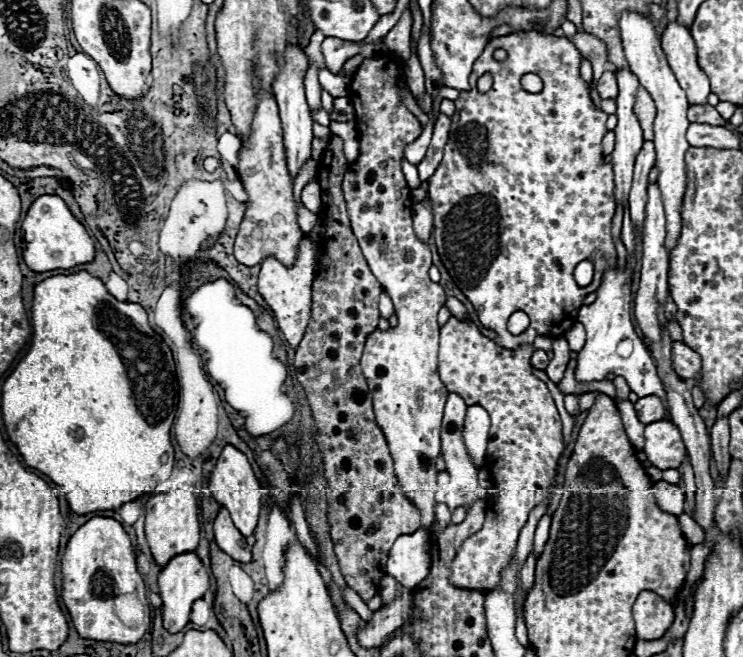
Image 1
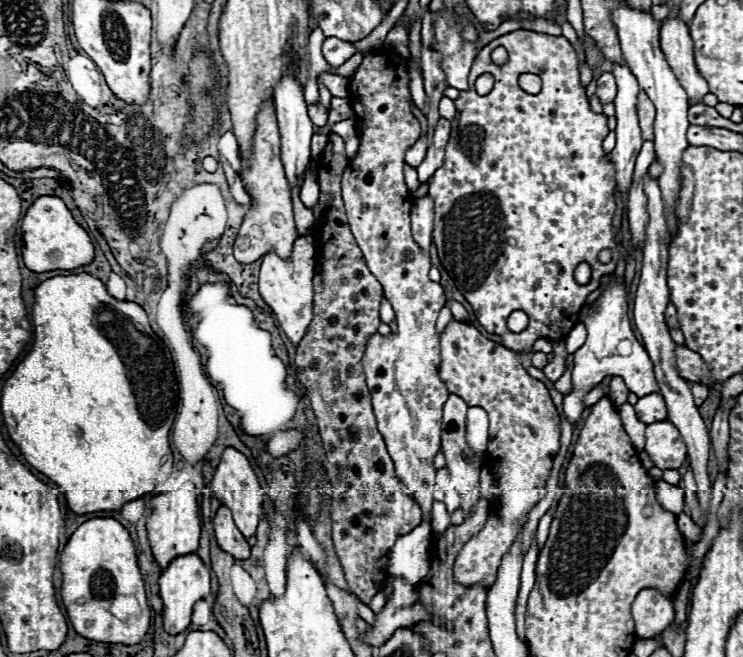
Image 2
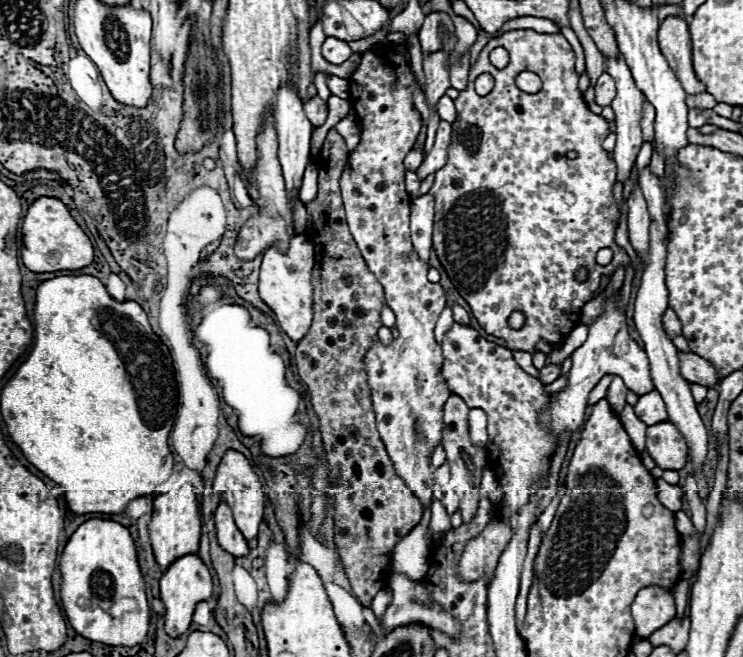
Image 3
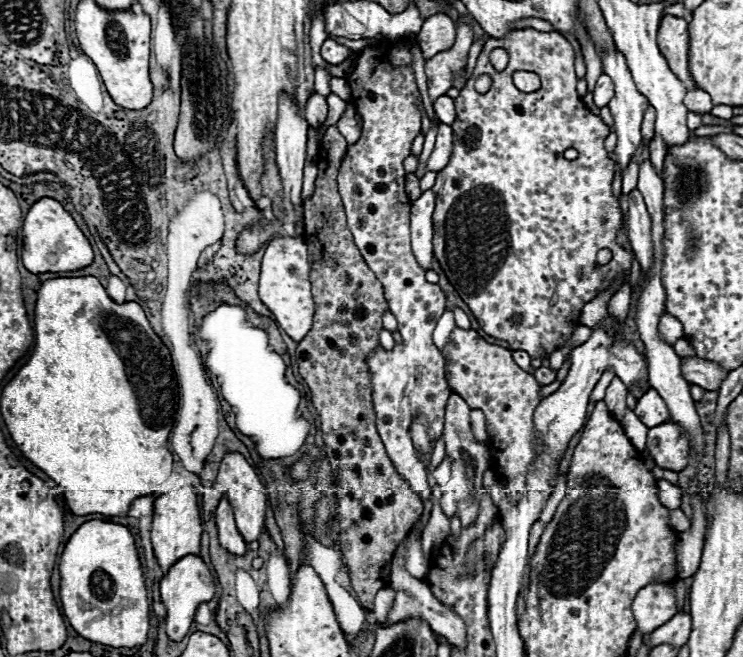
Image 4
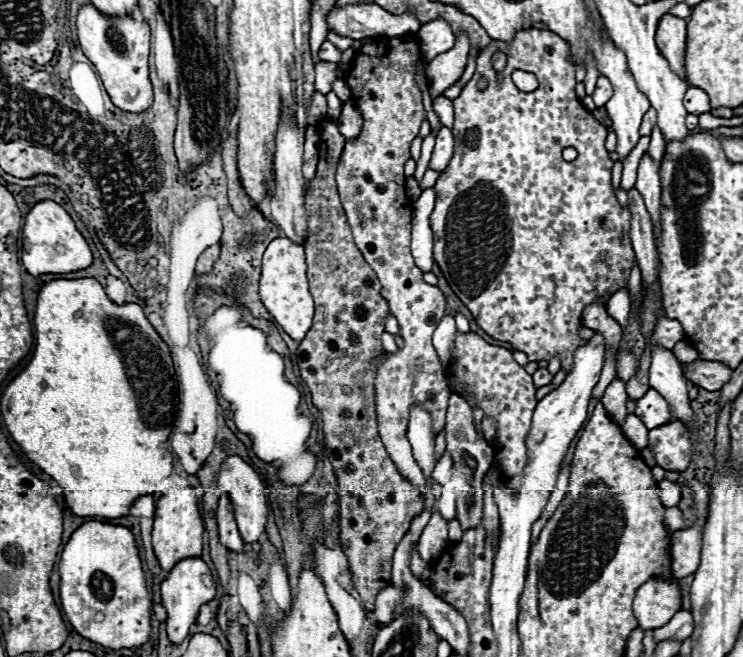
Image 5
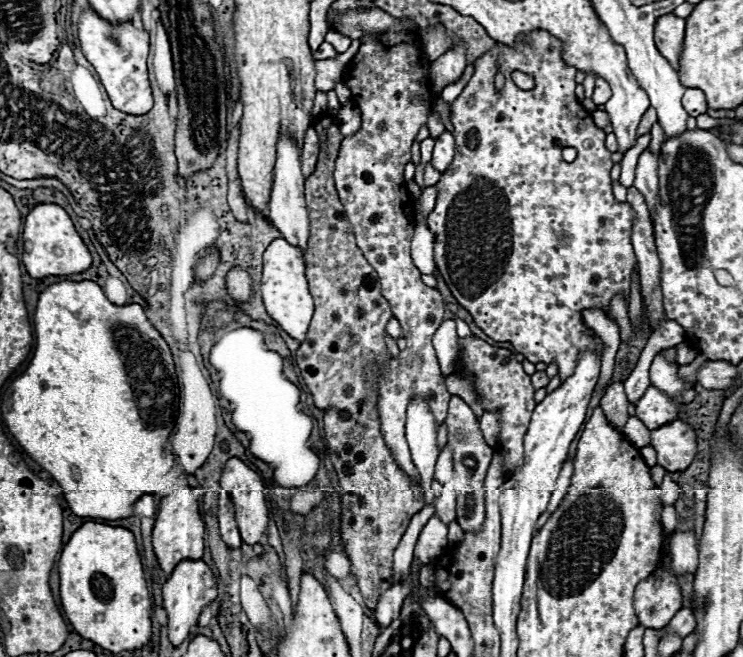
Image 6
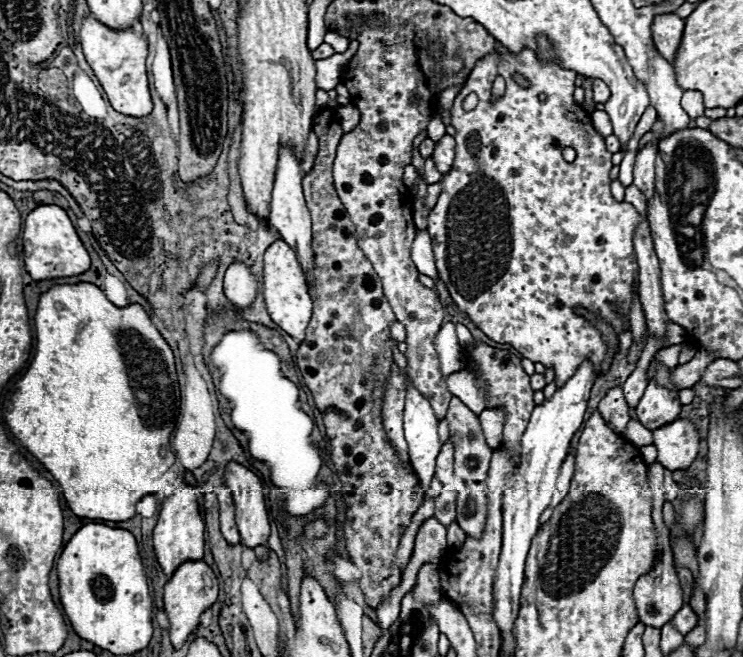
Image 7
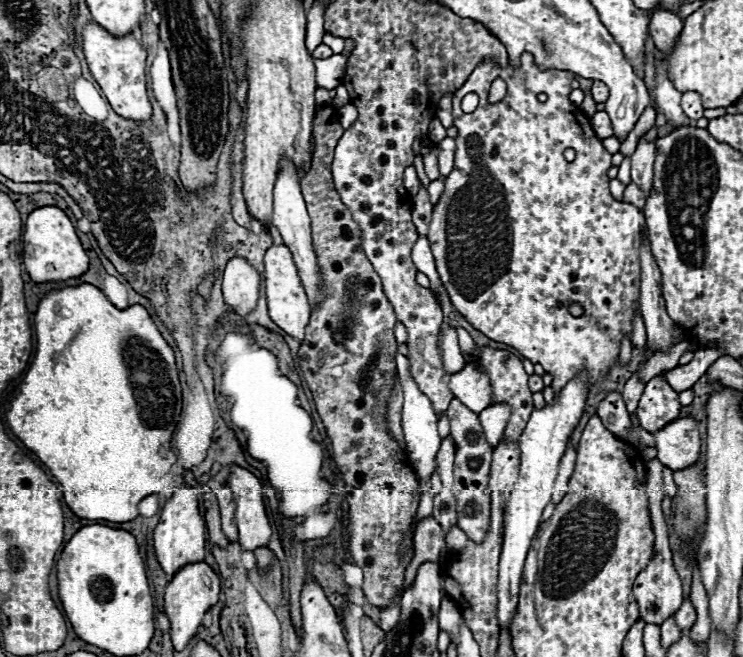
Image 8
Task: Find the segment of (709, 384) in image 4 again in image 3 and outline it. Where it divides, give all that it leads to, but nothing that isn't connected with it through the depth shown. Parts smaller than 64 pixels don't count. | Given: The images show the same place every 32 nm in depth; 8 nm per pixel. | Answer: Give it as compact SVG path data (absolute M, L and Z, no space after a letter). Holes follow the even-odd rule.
M692 352L678 354L678 356L680 356L680 372L688 382L700 384L706 388L718 388L722 376L710 362L706 362L704 358L700 358L698 354L692 354Z

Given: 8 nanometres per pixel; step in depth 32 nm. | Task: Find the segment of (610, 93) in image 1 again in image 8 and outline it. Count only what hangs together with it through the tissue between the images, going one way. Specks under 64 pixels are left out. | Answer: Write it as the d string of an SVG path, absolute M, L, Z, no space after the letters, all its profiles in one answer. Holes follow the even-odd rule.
M594 80L590 92L592 92L592 98L596 102L606 102L606 98L608 98L608 86L604 82L600 82L600 80Z

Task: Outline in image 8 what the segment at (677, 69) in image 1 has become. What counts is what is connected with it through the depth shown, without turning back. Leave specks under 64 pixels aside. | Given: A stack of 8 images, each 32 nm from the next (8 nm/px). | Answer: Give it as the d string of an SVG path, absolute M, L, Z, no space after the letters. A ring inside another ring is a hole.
M656 10L656 12L652 14L650 26L648 26L650 36L652 36L656 48L662 50L662 52L670 50L670 48L674 46L676 38L678 38L680 30L682 30L682 24L684 24L684 22L680 20L680 16L672 14L672 12L668 12L668 10Z

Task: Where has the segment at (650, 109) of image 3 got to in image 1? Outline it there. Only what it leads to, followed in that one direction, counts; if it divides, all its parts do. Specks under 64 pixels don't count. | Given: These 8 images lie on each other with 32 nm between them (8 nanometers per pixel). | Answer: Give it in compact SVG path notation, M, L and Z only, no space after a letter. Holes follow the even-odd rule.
M640 88L640 90L638 90L634 112L636 112L638 120L640 120L642 130L644 130L644 140L652 140L652 138L654 138L652 124L654 124L654 116L656 116L656 106L654 106L652 98L648 96L648 92L646 92L644 88Z

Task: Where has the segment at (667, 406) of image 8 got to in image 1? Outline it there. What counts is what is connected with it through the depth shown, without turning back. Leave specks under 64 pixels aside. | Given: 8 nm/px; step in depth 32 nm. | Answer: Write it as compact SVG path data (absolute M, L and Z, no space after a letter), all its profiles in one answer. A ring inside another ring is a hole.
M644 396L634 404L634 408L636 408L636 414L638 414L640 422L644 422L644 424L666 418L664 404L662 404L662 400L658 396Z

